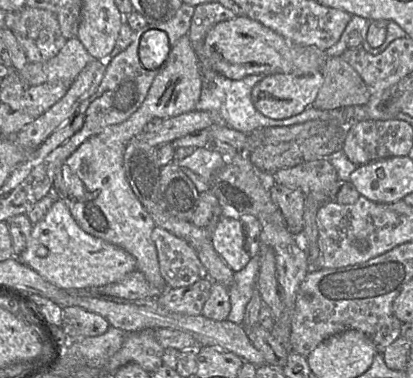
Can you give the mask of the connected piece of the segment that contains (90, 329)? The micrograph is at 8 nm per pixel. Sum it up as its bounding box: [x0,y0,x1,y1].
[61,307,108,339]

